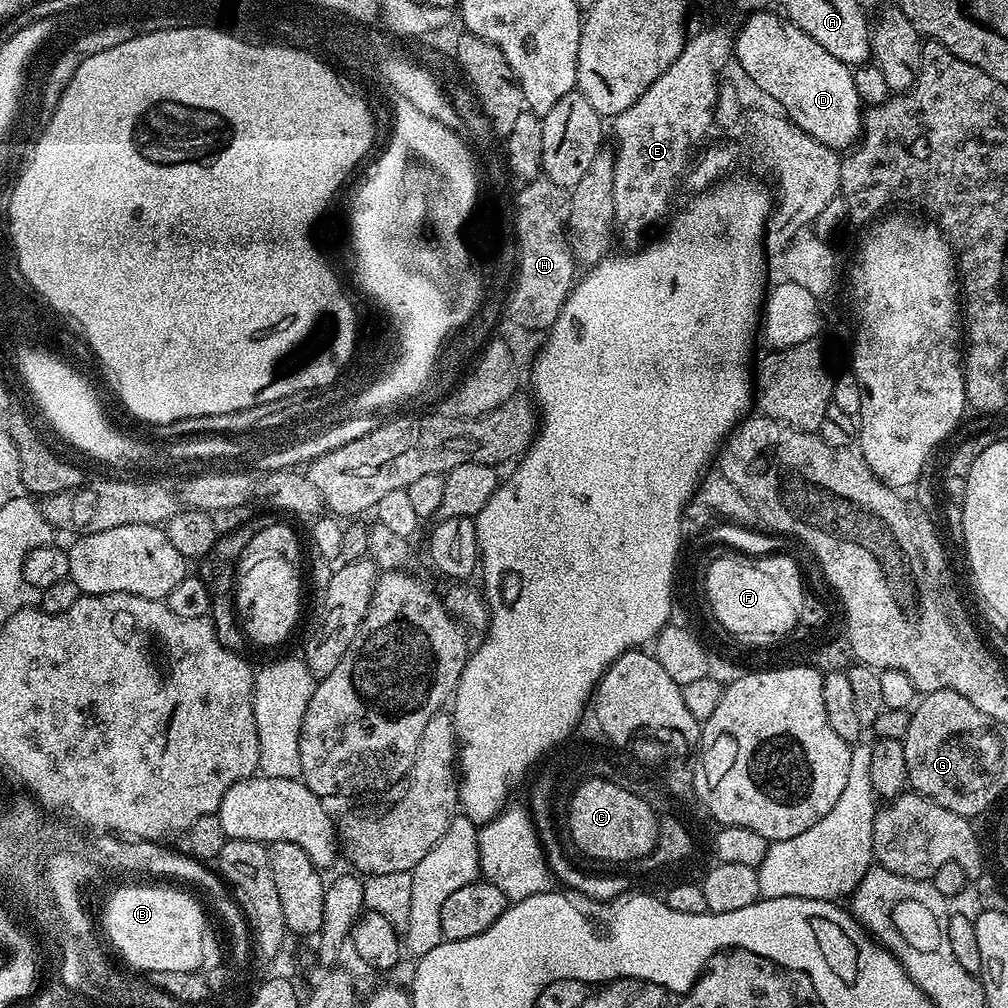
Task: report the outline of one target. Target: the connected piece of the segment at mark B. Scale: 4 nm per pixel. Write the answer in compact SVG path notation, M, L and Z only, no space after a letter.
M120 888L109 898L104 908L102 928L107 943L112 943L120 951L129 969L141 968L141 973L151 974L162 970L195 972L201 967L200 959L204 956L204 912L199 902L188 892L179 892L176 888Z

